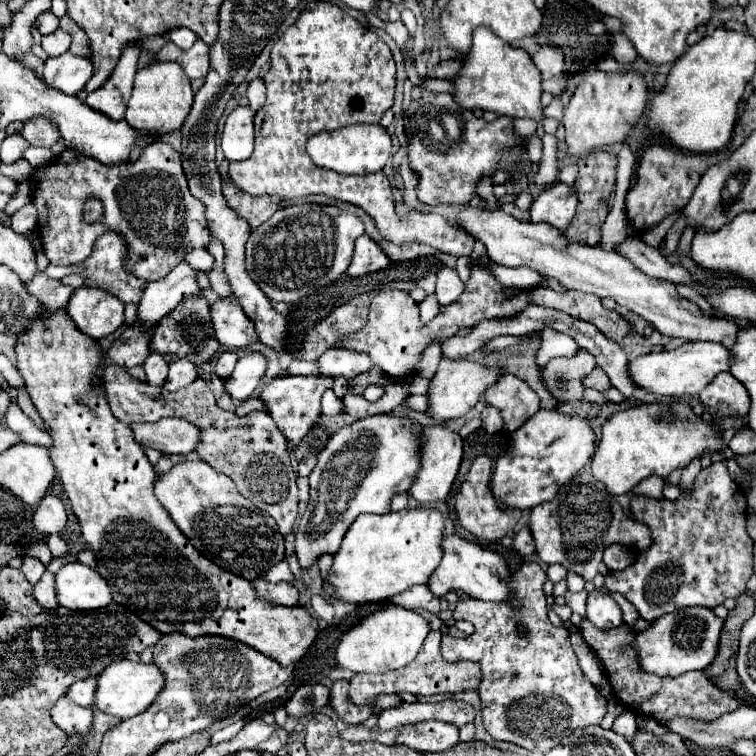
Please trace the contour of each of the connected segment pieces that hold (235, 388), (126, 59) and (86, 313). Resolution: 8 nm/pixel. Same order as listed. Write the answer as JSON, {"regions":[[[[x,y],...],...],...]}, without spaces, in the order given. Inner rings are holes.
{"regions":[[[[249,352],[235,364],[233,374],[225,380],[225,392],[235,400],[247,400],[261,384],[267,370],[267,358],[261,352]]],[[[129,44],[121,52],[121,60],[115,66],[115,72],[111,72],[109,80],[103,86],[99,86],[95,92],[89,92],[83,102],[89,108],[109,116],[111,120],[121,120],[133,88],[139,54],[141,54],[141,48],[137,44]]],[[[77,288],[69,300],[67,314],[75,326],[93,340],[113,334],[123,324],[125,304],[99,288]]]]}

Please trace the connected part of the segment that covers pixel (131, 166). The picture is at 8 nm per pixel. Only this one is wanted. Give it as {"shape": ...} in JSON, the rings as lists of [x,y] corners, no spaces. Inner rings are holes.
{"shape":[[[165,140],[147,146],[137,162],[113,166],[99,164],[99,160],[69,148],[55,158],[47,172],[37,174],[33,204],[39,212],[37,226],[43,252],[51,264],[59,266],[85,260],[95,240],[103,232],[115,230],[127,240],[127,268],[135,276],[155,282],[181,264],[187,252],[195,248],[207,250],[213,238],[207,228],[203,202],[189,192],[181,154]],[[89,196],[99,198],[105,208],[105,218],[97,224],[87,224],[81,218],[81,206]]]}

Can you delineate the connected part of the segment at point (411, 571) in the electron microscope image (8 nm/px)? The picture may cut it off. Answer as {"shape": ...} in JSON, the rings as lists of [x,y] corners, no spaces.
{"shape":[[[413,508],[389,514],[363,514],[347,530],[339,552],[333,556],[333,566],[327,574],[329,584],[335,588],[335,598],[353,604],[371,604],[389,600],[415,584],[427,584],[433,570],[439,566],[443,550],[443,516],[437,508]]]}

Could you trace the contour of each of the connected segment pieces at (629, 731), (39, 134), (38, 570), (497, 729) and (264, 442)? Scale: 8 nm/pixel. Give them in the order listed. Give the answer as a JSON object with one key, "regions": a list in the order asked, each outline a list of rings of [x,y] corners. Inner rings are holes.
{"regions":[[[[631,710],[621,712],[621,714],[617,716],[615,724],[613,724],[613,730],[615,730],[617,734],[625,736],[627,740],[631,740],[631,736],[635,736],[635,730],[639,730],[639,728],[637,728],[637,716],[635,716]]],[[[33,118],[25,122],[25,128],[21,136],[31,144],[31,146],[41,146],[41,148],[51,148],[55,140],[59,140],[59,130],[55,124],[51,124],[45,118]]],[[[25,556],[25,562],[23,562],[21,572],[27,576],[27,580],[29,580],[31,584],[37,584],[37,582],[41,580],[43,572],[45,572],[45,564],[43,564],[41,560],[37,560],[37,558]]],[[[525,562],[515,574],[509,578],[509,586],[515,594],[519,606],[511,606],[509,602],[483,602],[473,598],[463,598],[457,602],[453,610],[455,620],[469,620],[475,626],[475,632],[465,640],[455,640],[451,636],[443,636],[441,654],[447,662],[471,660],[479,662],[483,668],[483,682],[479,686],[481,696],[481,716],[485,730],[495,740],[505,740],[517,744],[531,752],[547,754],[551,748],[561,744],[569,732],[575,728],[587,728],[593,724],[601,724],[607,714],[607,700],[601,692],[585,678],[577,656],[569,642],[569,632],[561,626],[555,628],[547,618],[547,602],[543,594],[543,584],[547,576],[537,562]]],[[[101,352],[101,360],[103,360],[103,380],[105,380],[105,390],[107,390],[107,400],[111,404],[111,410],[115,414],[115,418],[123,424],[137,424],[137,422],[155,422],[161,420],[165,416],[177,416],[183,418],[195,426],[199,426],[203,430],[201,436],[201,444],[197,448],[199,456],[203,460],[207,460],[217,472],[229,476],[237,486],[239,492],[253,500],[261,510],[265,510],[269,516],[273,516],[277,520],[279,532],[283,536],[293,532],[293,524],[295,524],[295,516],[297,516],[297,484],[295,484],[295,470],[291,466],[291,458],[289,458],[289,444],[287,438],[279,432],[279,428],[275,428],[271,416],[267,412],[249,412],[245,416],[237,416],[237,412],[227,412],[223,408],[217,406],[213,392],[209,388],[209,380],[197,378],[191,386],[181,388],[177,392],[167,392],[165,388],[155,388],[147,382],[141,382],[137,378],[133,378],[127,370],[111,364],[107,360],[107,352]]]]}

